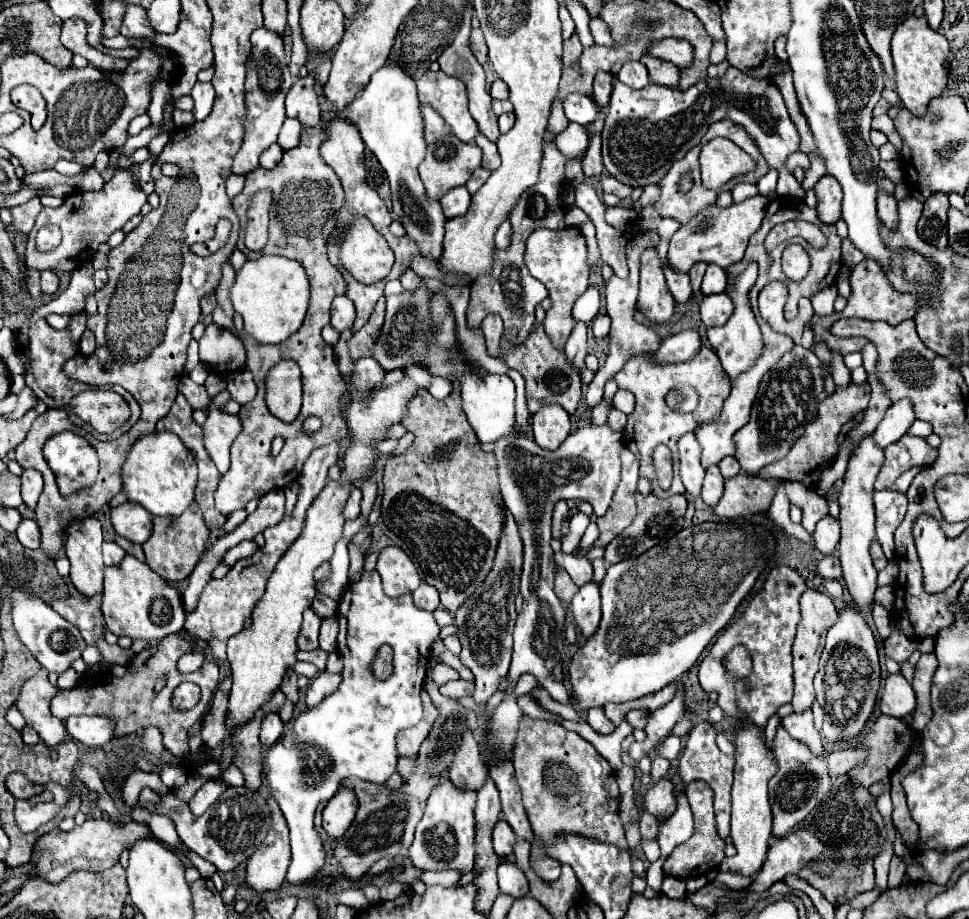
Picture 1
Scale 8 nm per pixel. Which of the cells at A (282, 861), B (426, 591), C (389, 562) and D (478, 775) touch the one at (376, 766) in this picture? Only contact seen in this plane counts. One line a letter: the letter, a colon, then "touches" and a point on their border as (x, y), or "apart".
A: touches (289, 838)
B: touches (416, 605)
C: touches (385, 591)
D: apart

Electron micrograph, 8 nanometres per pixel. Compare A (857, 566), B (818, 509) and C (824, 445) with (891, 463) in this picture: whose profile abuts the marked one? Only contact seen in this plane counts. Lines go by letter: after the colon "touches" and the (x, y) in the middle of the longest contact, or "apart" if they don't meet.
A: touches (879, 470)
B: apart
C: apart

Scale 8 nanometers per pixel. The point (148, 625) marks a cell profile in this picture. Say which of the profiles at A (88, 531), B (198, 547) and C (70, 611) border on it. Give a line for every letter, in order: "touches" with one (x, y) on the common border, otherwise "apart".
A: touches (103, 580)
B: touches (158, 573)
C: touches (101, 611)

